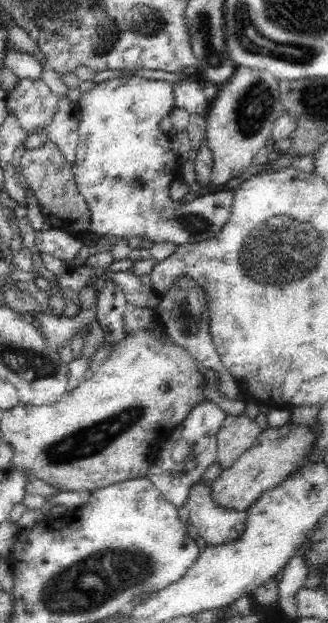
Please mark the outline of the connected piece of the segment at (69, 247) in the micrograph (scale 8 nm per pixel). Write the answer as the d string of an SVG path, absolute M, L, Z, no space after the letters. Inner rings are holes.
M54 227L45 231L36 231L35 243L39 254L51 254L54 258L64 262L66 267L84 246L78 237Z

